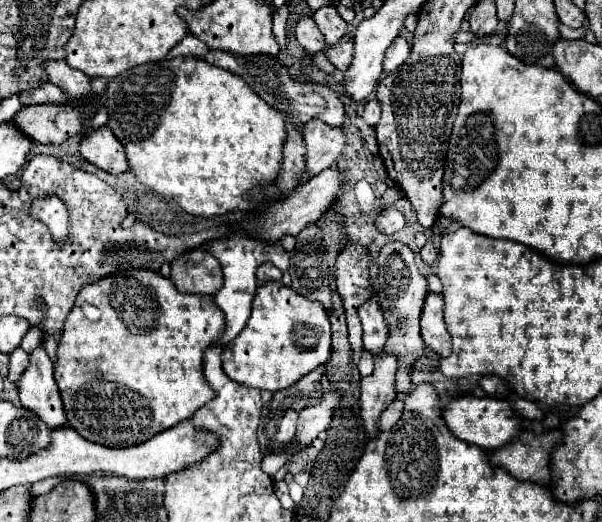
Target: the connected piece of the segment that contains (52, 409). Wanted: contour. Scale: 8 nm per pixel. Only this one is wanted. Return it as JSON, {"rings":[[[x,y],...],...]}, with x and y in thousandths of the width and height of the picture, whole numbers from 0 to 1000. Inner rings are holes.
{"rings":[[[65,659],[48,678],[48,701],[32,720],[28,743],[35,778],[58,789],[81,820],[111,812],[101,755],[88,728],[88,693],[78,682],[71,659]]]}

